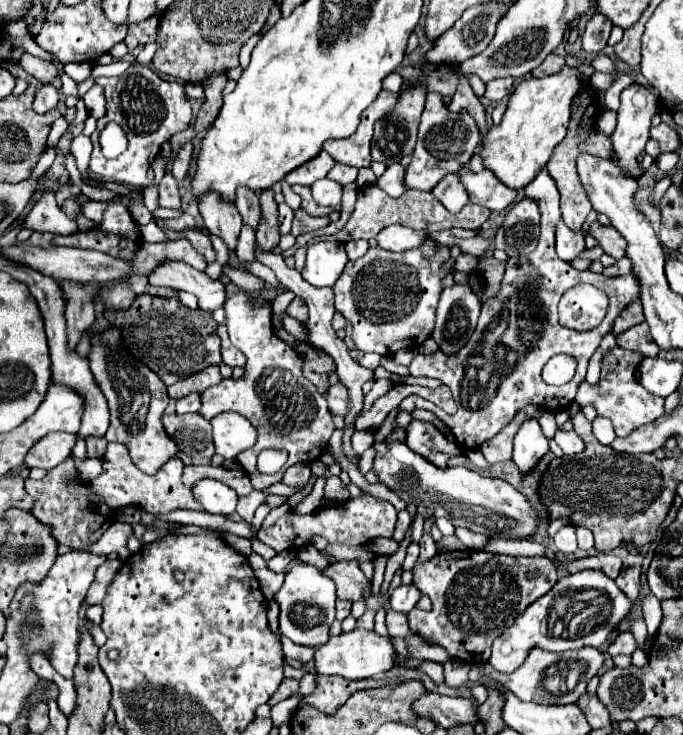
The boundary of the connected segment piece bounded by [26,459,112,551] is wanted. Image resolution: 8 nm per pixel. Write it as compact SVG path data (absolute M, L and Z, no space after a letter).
M66 459L58 467L50 469L44 479L32 481L26 479L26 491L34 497L34 509L32 515L48 525L58 539L58 543L70 545L72 549L82 549L90 543L94 543L112 523L110 507L96 495L92 495L90 487L86 483L72 485L70 479L76 477L76 465L72 459Z

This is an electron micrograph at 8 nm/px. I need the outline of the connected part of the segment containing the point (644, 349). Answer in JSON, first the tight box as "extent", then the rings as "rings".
{"extent":[616,323,658,357],"rings":[[[640,323],[636,327],[630,327],[630,331],[622,331],[620,335],[616,335],[616,343],[622,349],[628,351],[636,351],[644,357],[656,357],[658,355],[658,347],[648,331],[648,323]]]}

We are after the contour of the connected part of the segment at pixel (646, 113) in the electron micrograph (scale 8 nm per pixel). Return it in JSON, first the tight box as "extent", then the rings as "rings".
{"extent":[612,83,660,179],"rings":[[[632,83],[628,89],[622,91],[620,95],[620,109],[618,109],[618,125],[612,133],[612,145],[614,145],[614,155],[616,155],[616,163],[622,169],[622,175],[628,175],[632,179],[640,179],[644,175],[644,169],[640,167],[640,155],[644,153],[644,147],[648,143],[648,129],[650,129],[650,119],[654,113],[660,111],[660,101],[658,97],[648,91],[646,87]]]}

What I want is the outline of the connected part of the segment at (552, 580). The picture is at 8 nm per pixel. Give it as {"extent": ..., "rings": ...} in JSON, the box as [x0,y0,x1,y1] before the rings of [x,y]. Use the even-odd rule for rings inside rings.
{"extent":[408,553,558,663],"rings":[[[436,553],[426,563],[414,565],[414,585],[422,595],[428,595],[432,601],[432,611],[412,609],[408,615],[408,627],[428,645],[440,645],[448,651],[450,659],[464,663],[486,663],[490,657],[492,641],[512,625],[514,619],[536,599],[546,595],[558,581],[558,571],[546,557],[510,557],[510,555],[492,555],[492,553]],[[538,569],[536,579],[528,579],[526,571]]]}

